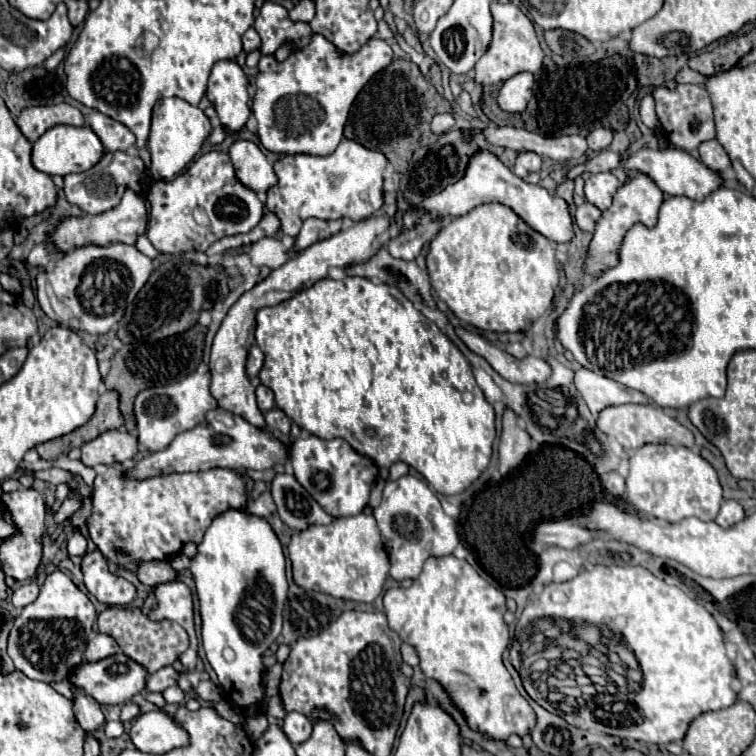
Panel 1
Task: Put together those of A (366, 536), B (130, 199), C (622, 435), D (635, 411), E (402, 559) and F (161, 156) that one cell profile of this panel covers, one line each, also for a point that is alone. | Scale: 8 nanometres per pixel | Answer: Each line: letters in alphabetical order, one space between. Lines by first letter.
A
B
C D
E
F

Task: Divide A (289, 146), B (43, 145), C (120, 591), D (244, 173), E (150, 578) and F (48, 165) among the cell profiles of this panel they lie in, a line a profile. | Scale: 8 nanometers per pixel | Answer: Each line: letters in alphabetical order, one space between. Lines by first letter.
A
B F
C
D
E

